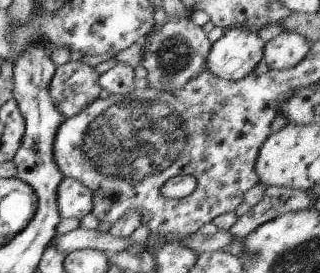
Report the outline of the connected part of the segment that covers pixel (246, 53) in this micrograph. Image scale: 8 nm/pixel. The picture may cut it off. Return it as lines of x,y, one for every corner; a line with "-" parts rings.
230,28
214,41
205,59
206,70
224,81
240,81
254,71
262,59
264,42
257,32

